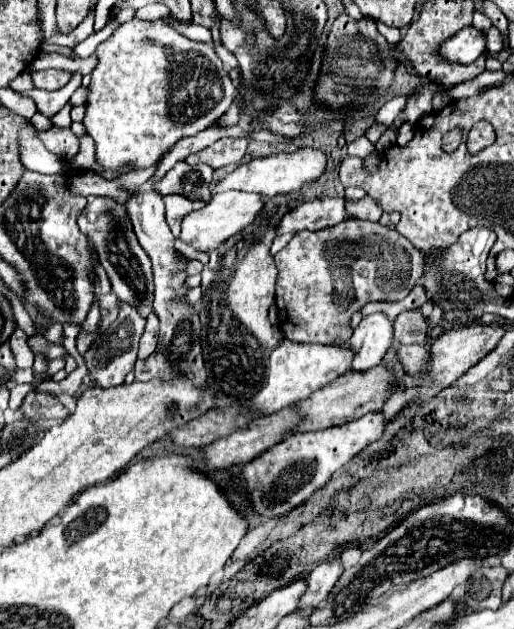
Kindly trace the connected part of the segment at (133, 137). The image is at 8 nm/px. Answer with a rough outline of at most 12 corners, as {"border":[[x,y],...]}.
{"border":[[131,19],[99,43],[103,171],[155,165],[237,89],[211,43]]}

